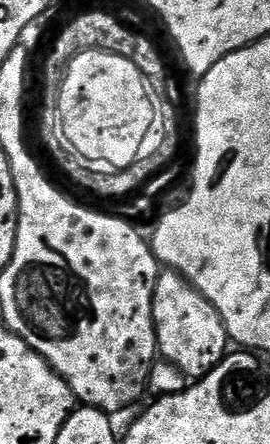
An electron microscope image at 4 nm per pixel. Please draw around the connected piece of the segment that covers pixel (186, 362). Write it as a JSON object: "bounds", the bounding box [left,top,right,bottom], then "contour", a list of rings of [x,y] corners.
{"bounds":[152,271,228,379],"contour":[[[173,271],[159,272],[152,315],[156,327],[159,354],[171,361],[179,371],[190,379],[208,376],[225,359],[228,352],[226,328],[212,303],[196,291],[185,277]]]}

